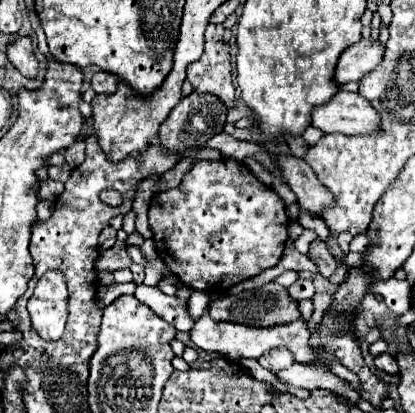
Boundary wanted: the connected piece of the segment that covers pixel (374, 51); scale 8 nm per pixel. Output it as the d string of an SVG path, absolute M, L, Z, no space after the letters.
M360 40L352 46L348 46L336 64L336 72L334 72L334 82L338 82L340 86L352 80L360 80L364 74L372 72L380 60L382 60L382 46L376 40Z

